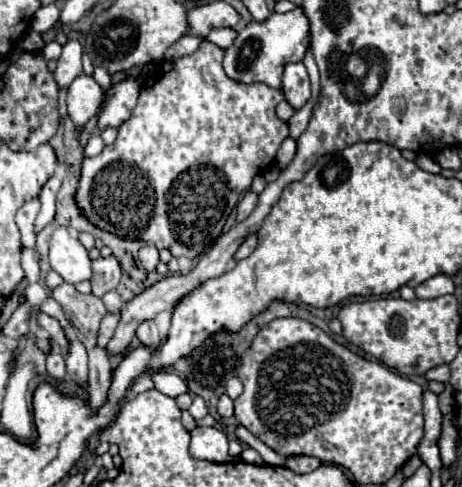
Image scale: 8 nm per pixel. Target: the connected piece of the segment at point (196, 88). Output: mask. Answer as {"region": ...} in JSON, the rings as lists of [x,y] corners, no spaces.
{"region":[[[204,40],[200,44],[200,48],[190,54],[190,56],[184,56],[184,58],[178,58],[178,60],[166,60],[166,62],[160,62],[156,72],[152,72],[144,84],[142,84],[142,90],[140,90],[140,98],[138,98],[138,104],[130,116],[128,122],[124,122],[118,130],[118,138],[112,146],[106,146],[98,156],[94,158],[84,158],[82,162],[82,172],[80,172],[80,180],[78,180],[78,188],[76,188],[76,194],[74,194],[74,202],[78,206],[78,210],[82,212],[82,216],[92,222],[94,226],[98,226],[100,230],[106,230],[106,232],[112,232],[120,238],[126,238],[126,240],[142,240],[146,244],[154,244],[158,250],[162,248],[168,248],[172,252],[172,256],[188,256],[188,258],[198,258],[202,252],[206,252],[212,242],[220,236],[222,228],[224,228],[224,222],[228,218],[228,214],[232,212],[232,208],[238,204],[238,200],[242,198],[244,192],[250,190],[250,184],[252,184],[252,178],[256,174],[260,174],[262,170],[266,170],[268,166],[274,164],[274,158],[276,158],[276,150],[278,146],[282,144],[284,138],[288,138],[288,124],[282,122],[278,116],[276,116],[276,104],[280,100],[284,100],[282,92],[280,90],[274,90],[266,84],[242,84],[242,82],[236,82],[236,80],[230,80],[222,68],[222,56],[224,56],[224,48]]]}

